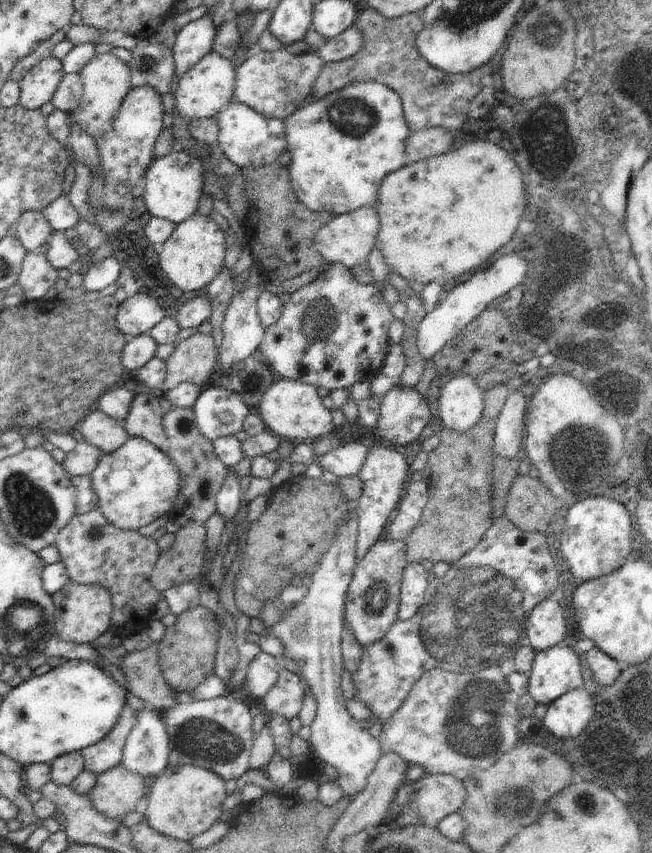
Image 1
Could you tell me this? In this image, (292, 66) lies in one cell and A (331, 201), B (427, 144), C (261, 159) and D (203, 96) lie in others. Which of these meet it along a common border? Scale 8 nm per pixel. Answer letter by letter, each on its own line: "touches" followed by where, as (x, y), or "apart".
A: touches (290, 114)
B: apart
C: touches (259, 112)
D: touches (234, 81)

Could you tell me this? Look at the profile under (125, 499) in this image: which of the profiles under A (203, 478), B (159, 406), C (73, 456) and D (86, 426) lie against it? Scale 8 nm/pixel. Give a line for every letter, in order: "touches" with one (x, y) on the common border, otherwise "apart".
A: touches (180, 479)
B: touches (149, 441)
C: touches (97, 463)
D: touches (119, 446)

